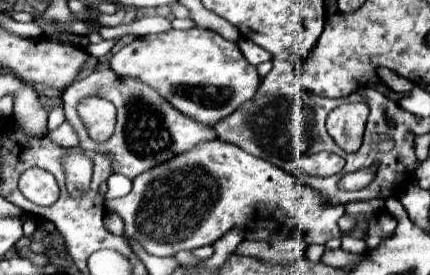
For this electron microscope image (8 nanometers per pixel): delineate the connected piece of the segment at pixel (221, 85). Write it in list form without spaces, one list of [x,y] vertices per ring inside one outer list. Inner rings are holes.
[[[171,29],[159,35],[137,37],[117,51],[109,63],[121,77],[135,77],[157,89],[173,107],[193,115],[201,123],[215,125],[229,117],[241,103],[255,97],[259,87],[257,69],[243,57],[237,43],[223,39],[209,29]]]

